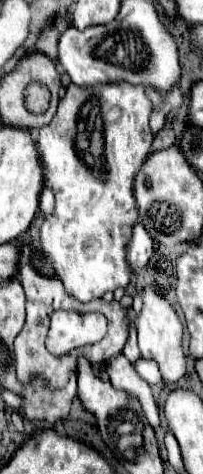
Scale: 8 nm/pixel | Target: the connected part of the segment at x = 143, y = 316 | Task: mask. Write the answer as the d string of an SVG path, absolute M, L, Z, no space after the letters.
M145 287L141 293L141 299L143 299L143 309L137 317L141 357L157 361L163 381L175 383L185 375L185 355L183 355L183 347L181 347L181 335L183 335L181 321L179 321L177 313L173 311L171 303L165 297L161 297L153 287Z

